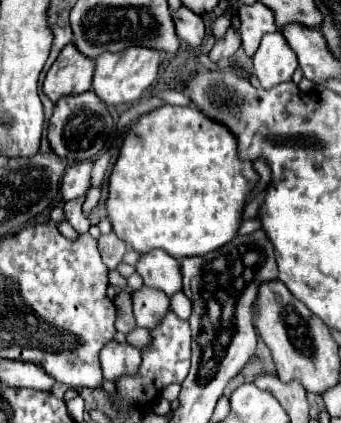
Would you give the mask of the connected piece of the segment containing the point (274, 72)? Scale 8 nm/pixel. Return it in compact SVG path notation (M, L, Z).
M280 32L266 34L252 60L254 74L258 76L262 88L272 88L280 82L288 82L298 66L296 54Z

